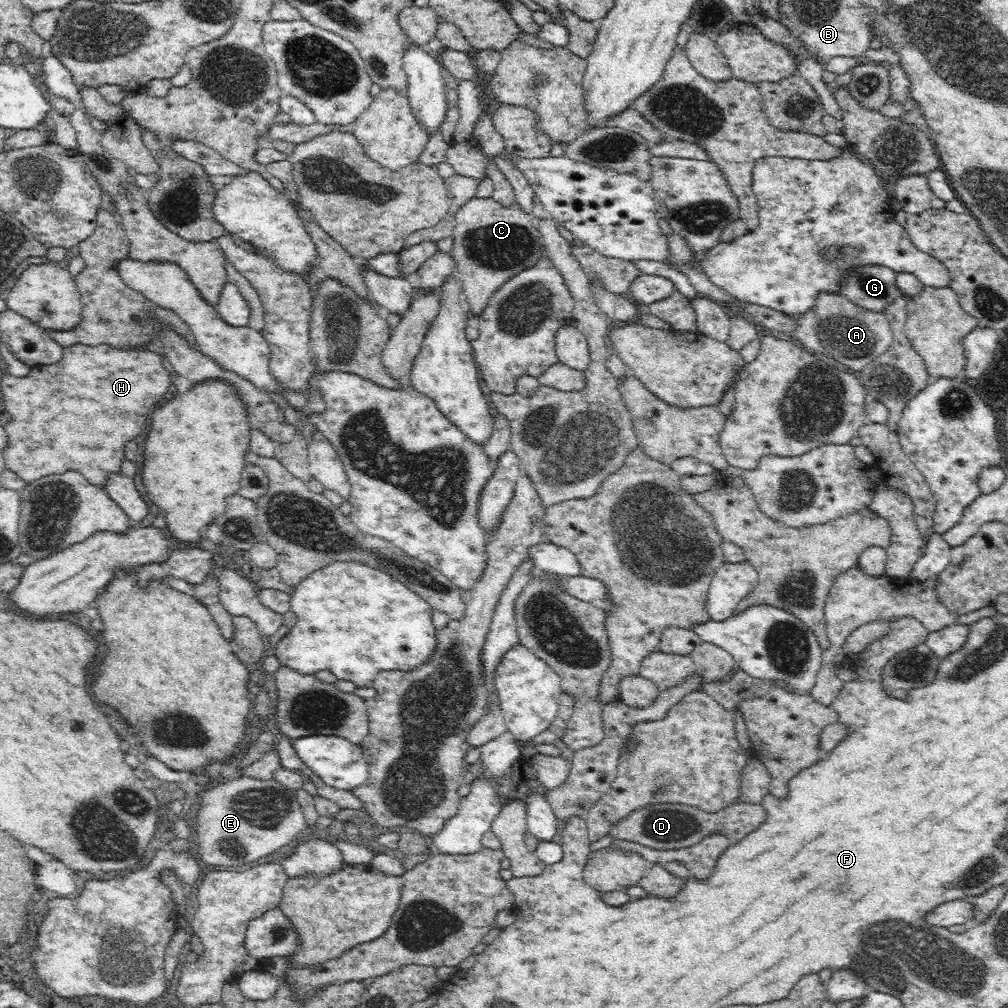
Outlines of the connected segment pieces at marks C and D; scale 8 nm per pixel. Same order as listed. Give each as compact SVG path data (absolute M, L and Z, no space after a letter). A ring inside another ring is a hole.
M493 197L471 198L456 213L454 227L456 238L453 238L451 257L454 259L455 274L461 280L464 302L472 314L473 323L488 306L490 297L510 278L523 270L536 266L540 260L544 245L541 242L541 232L537 228L532 215L524 213L518 205L512 208L502 207Z
M662 802L632 810L610 828L608 835L616 840L632 841L654 850L676 850L690 848L714 833L725 833L732 844L736 843L756 830L764 820L766 809L756 803L736 802L717 813L708 813L688 804Z

